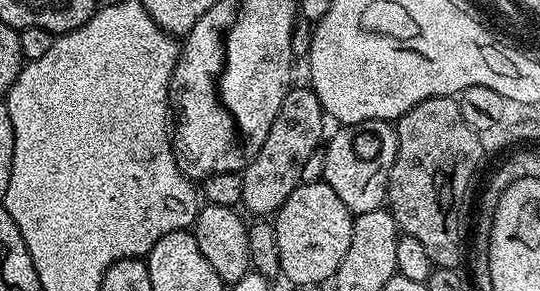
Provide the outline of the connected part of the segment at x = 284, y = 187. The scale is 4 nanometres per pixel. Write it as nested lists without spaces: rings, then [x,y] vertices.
[[[308,85],[290,89],[285,95],[283,105],[279,105],[279,113],[268,121],[267,141],[263,141],[259,153],[240,172],[243,185],[241,203],[244,210],[249,210],[253,217],[272,216],[285,204],[287,197],[291,197],[291,193],[303,181],[304,175],[301,174],[304,173],[309,158],[316,151],[318,154],[322,146],[321,130],[327,124],[326,116],[319,105],[319,97]]]

